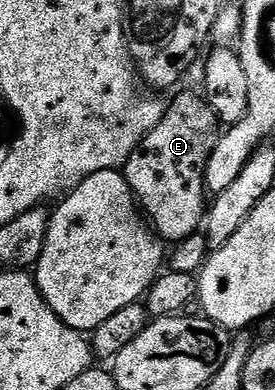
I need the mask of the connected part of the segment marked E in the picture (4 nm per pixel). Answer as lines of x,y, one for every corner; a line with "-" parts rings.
182,92
174,101
166,104
166,112
160,118
160,122
144,137
138,149
127,158
124,175
128,186
132,190
134,199
138,201
139,209
144,213
145,219
163,241
183,240
195,235
203,227
208,207
205,170
208,166
208,158
212,158
212,150
216,146
219,135
219,118
205,99
201,95
193,96
190,92

